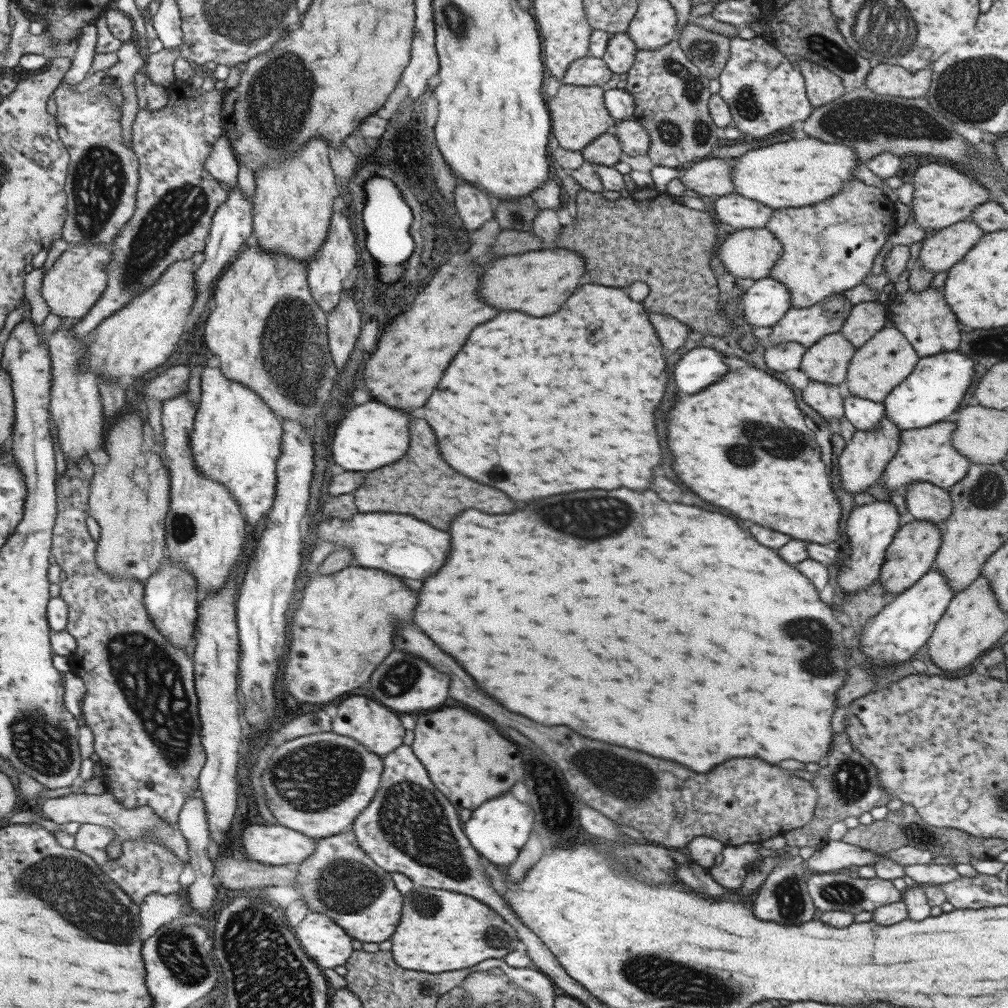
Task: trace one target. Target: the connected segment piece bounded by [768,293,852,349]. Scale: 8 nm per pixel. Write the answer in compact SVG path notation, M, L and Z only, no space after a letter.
M842 293L825 297L807 308L791 307L771 326L769 342L798 342L807 349L822 336L839 331L851 309L852 304Z

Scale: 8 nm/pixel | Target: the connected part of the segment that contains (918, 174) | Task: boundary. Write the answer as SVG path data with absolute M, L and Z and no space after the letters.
M926 164L917 167L908 179L913 186L911 205L914 226L925 230L940 229L967 219L971 211L980 204L987 202L991 193L984 188L971 174L958 170L953 164Z

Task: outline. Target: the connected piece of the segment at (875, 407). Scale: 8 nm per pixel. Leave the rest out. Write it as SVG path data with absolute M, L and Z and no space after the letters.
M844 387L841 389L844 417L856 430L870 431L876 429L878 422L884 415L884 404L863 400L863 398L847 394Z

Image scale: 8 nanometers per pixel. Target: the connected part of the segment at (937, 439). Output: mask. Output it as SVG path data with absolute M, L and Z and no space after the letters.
M944 420L925 428L916 428L900 431L900 444L897 452L885 465L882 472L883 485L888 493L895 490L902 493L904 486L913 481L927 481L939 488L948 490L959 482L967 472L970 460L957 452L952 445L954 422Z

